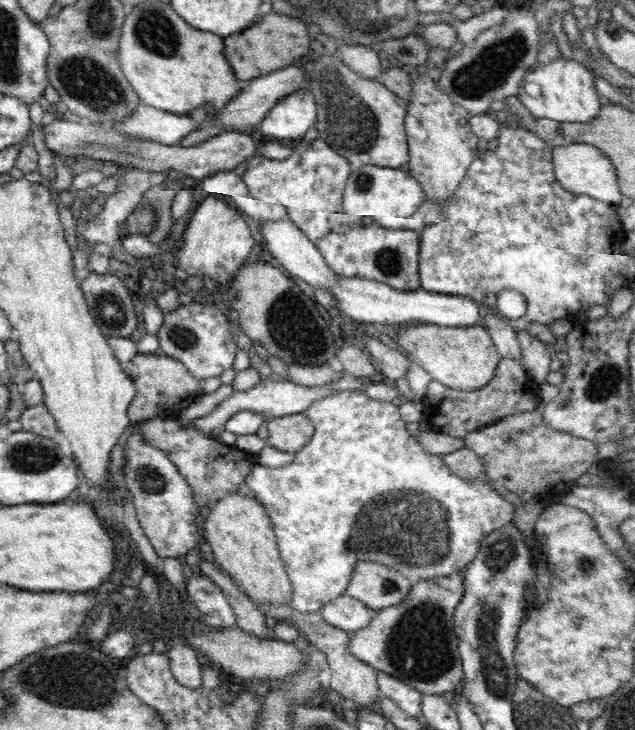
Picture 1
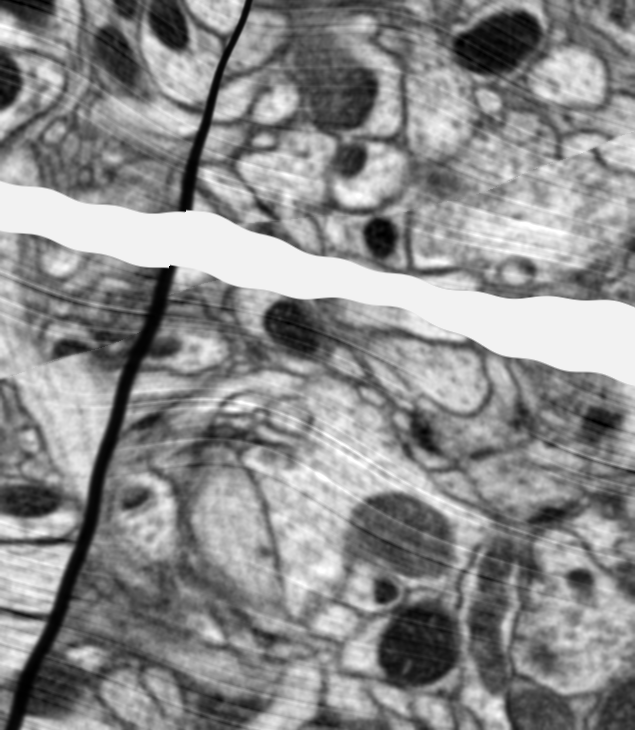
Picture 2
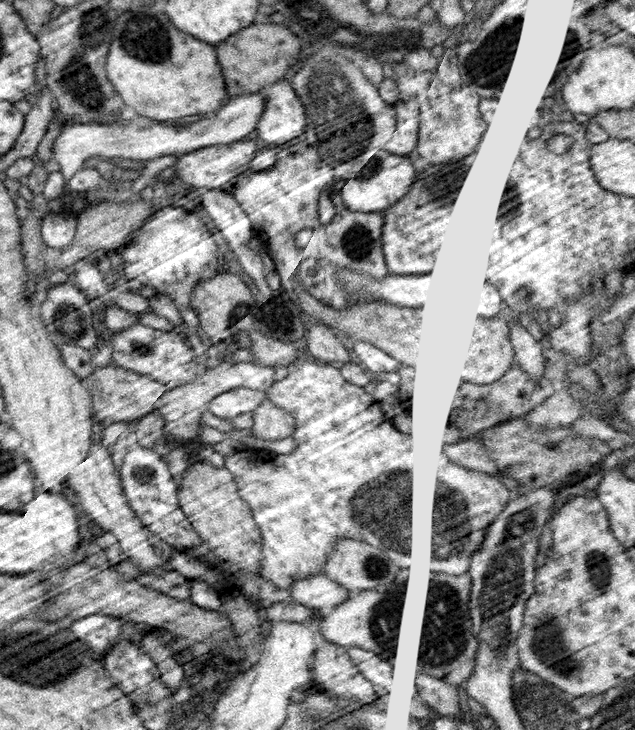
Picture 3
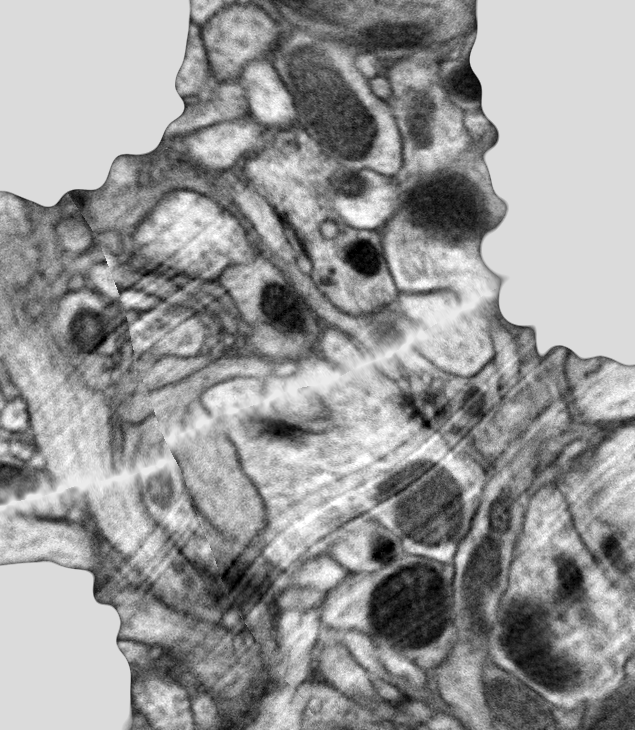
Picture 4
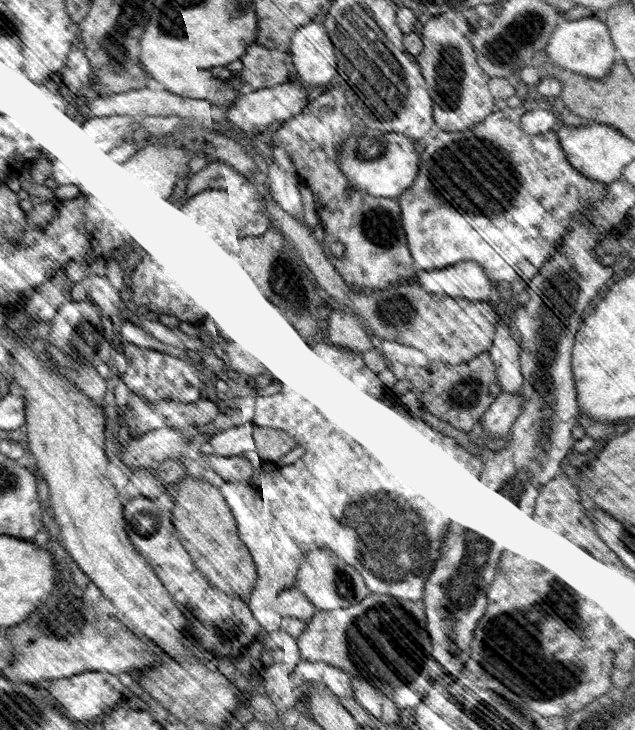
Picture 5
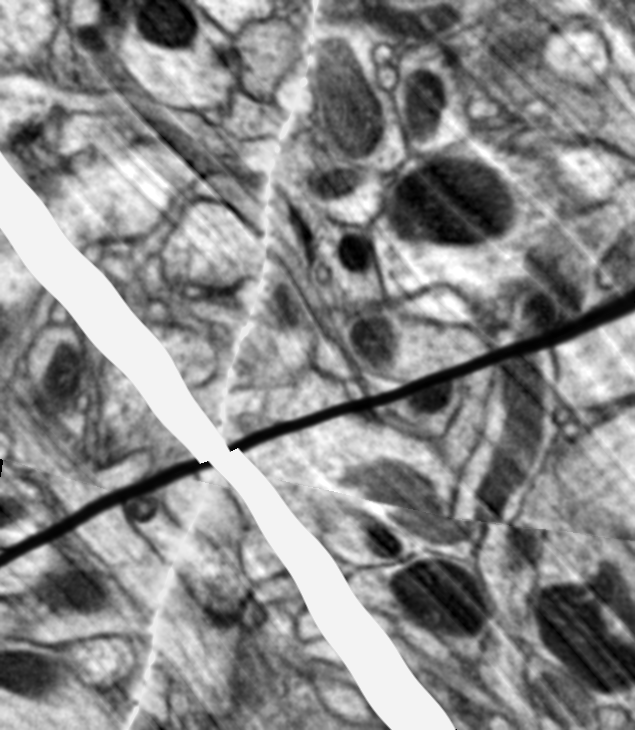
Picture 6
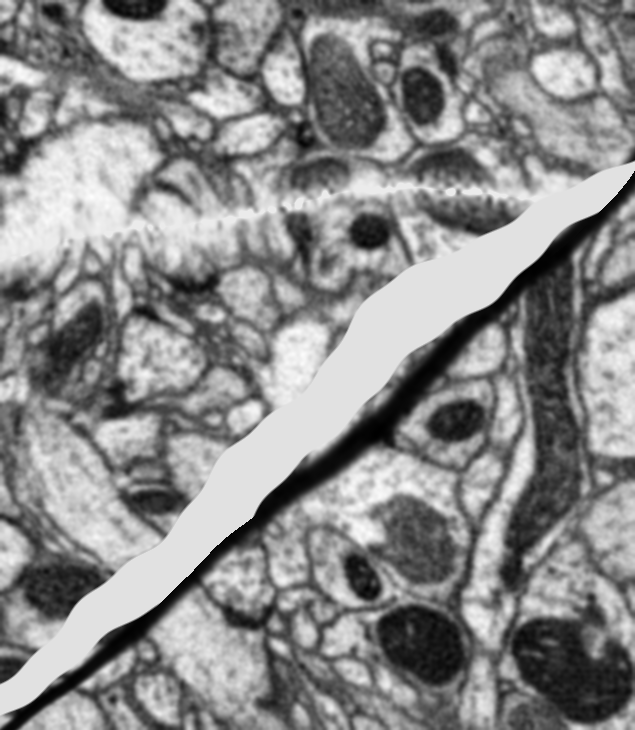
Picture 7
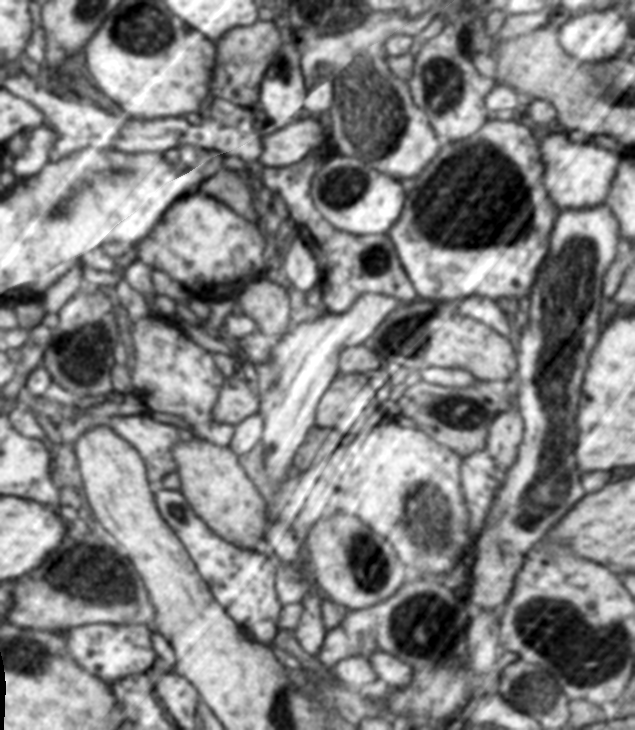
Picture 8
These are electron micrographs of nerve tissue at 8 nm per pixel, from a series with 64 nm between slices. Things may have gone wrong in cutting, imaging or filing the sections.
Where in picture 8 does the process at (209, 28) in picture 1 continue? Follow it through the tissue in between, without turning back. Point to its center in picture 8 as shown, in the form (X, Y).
(212, 4)

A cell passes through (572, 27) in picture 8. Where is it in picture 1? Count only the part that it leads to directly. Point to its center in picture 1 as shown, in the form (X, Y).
(568, 94)

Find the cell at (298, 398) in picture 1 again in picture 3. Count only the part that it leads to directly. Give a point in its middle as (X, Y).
(183, 409)

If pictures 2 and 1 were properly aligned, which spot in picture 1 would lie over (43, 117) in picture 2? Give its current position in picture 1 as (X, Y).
(12, 146)

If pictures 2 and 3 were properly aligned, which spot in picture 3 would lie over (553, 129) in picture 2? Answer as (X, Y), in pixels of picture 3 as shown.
(587, 137)

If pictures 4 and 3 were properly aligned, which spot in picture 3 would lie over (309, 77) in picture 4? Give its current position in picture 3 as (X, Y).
(324, 87)

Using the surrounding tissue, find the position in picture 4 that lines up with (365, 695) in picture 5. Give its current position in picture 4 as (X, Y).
(384, 651)

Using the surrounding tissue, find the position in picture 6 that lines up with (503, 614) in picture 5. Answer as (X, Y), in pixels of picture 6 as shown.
(557, 591)

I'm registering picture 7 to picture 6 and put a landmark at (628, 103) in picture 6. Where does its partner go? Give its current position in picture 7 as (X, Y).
(616, 129)

